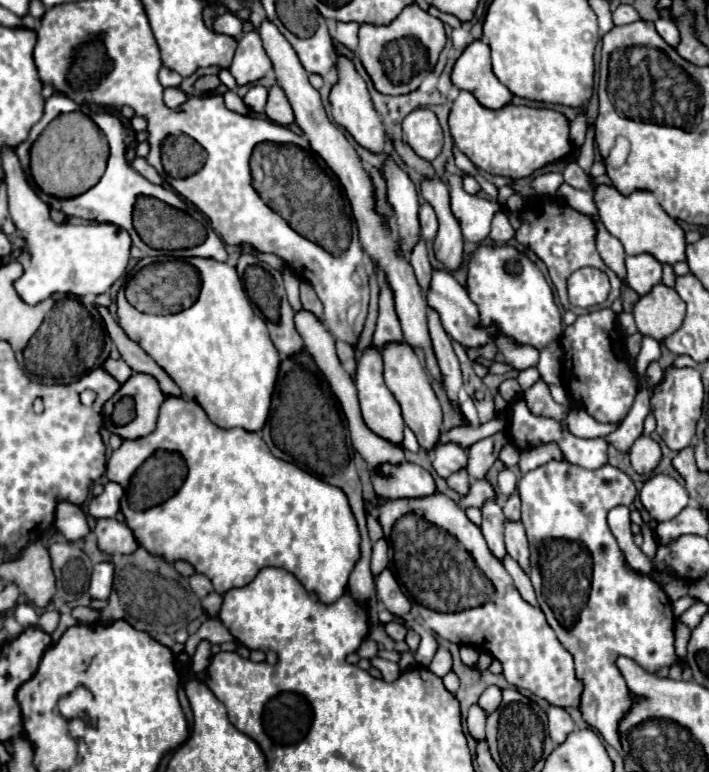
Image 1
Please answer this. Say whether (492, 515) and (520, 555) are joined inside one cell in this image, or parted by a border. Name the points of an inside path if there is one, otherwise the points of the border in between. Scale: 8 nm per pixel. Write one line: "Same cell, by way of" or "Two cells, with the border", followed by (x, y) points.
Two cells, with the border (506, 521), (504, 537), (507, 554)

